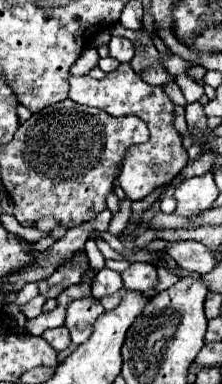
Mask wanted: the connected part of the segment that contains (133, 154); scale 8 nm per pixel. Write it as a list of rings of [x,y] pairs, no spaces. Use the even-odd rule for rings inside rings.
[[[120,63],[120,67],[116,71],[108,73],[100,81],[92,79],[90,75],[70,77],[70,95],[68,97],[80,105],[98,107],[112,117],[136,115],[142,121],[146,121],[146,125],[150,129],[150,141],[128,149],[120,175],[118,175],[118,185],[124,189],[124,193],[130,201],[140,201],[140,199],[148,197],[156,187],[162,187],[168,181],[172,181],[180,173],[180,169],[188,163],[188,153],[182,145],[182,137],[174,129],[174,103],[170,101],[170,97],[164,93],[162,87],[144,83],[140,79],[140,75],[134,73],[130,63]]]

